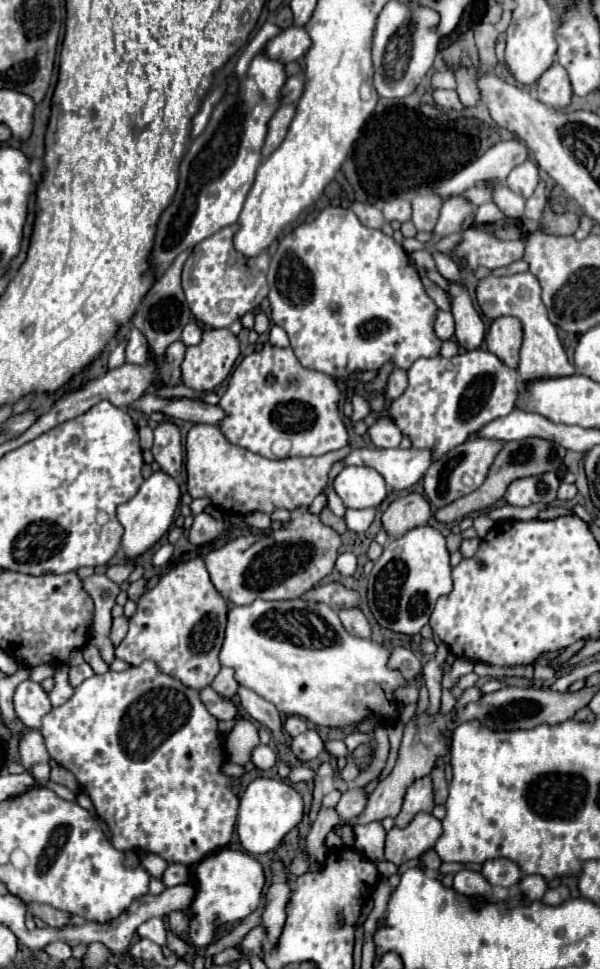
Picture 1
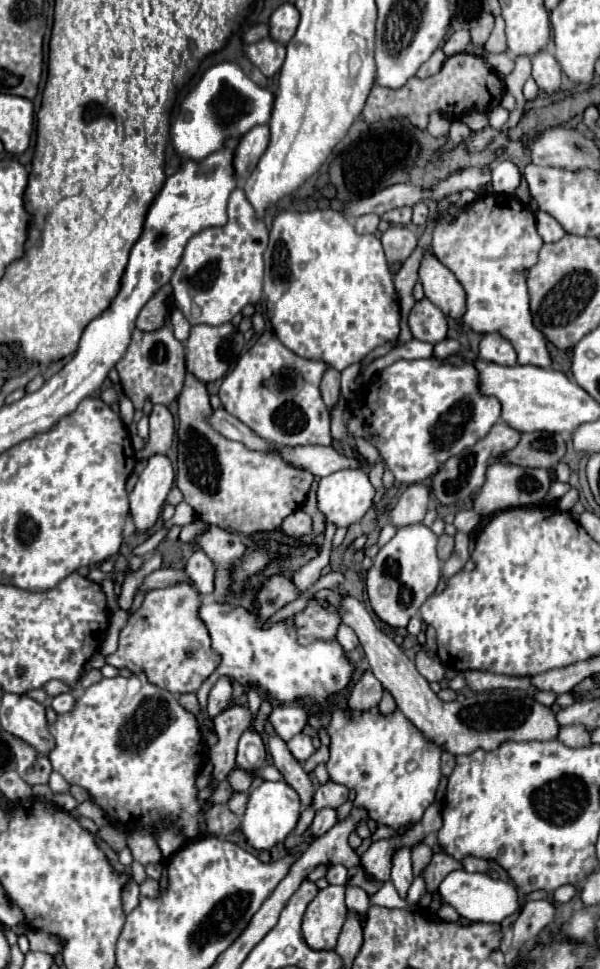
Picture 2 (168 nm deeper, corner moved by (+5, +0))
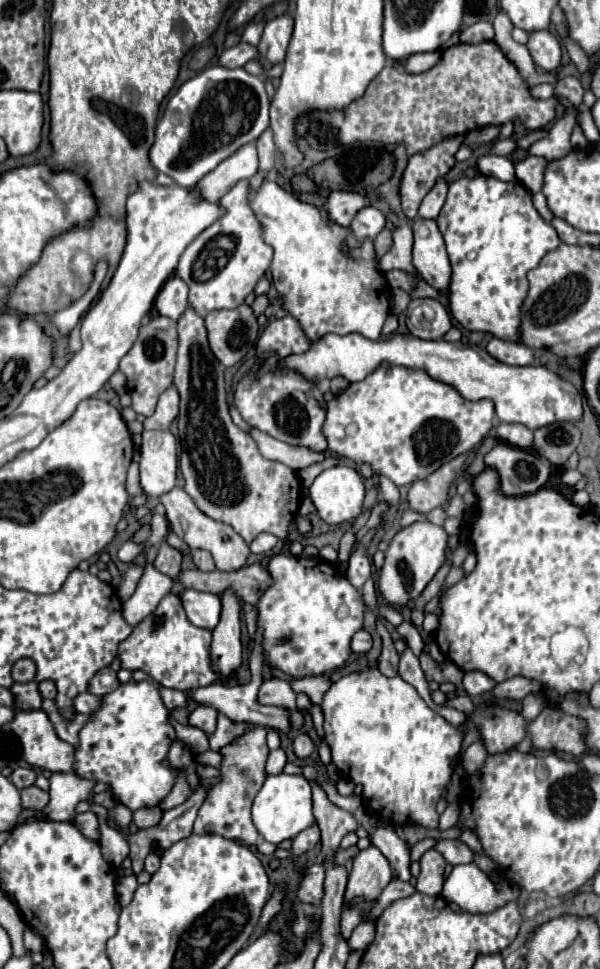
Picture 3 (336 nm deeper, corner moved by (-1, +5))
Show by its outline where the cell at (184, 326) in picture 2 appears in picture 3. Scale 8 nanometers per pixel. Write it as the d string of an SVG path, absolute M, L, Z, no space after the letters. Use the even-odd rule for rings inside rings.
M173 274L161 288L161 292L157 294L155 302L153 302L153 308L161 314L161 316L167 316L171 320L179 320L181 312L185 312L187 308L187 284L177 276Z

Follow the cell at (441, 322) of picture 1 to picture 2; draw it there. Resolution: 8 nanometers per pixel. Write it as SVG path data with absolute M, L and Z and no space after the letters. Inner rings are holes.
M421 299L409 313L409 329L415 339L435 345L447 337L447 317L429 299Z

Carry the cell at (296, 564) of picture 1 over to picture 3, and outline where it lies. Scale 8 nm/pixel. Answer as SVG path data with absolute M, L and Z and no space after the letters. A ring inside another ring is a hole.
M193 550L191 556L193 556L193 562L195 562L195 566L199 570L203 570L203 572L215 570L215 562L213 562L213 558L211 558L211 554L207 550Z

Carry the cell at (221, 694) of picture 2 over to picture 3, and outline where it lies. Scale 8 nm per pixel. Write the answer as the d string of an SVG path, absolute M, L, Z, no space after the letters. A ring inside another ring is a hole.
M195 708L191 714L189 714L189 720L187 720L189 726L195 726L195 728L201 728L207 736L215 732L215 726L217 726L217 710L215 708Z

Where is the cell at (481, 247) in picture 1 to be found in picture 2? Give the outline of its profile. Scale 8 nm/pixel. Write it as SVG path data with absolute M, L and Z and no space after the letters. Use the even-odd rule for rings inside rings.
M487 193L471 203L455 223L437 221L433 231L433 255L457 277L467 293L463 325L477 333L499 331L511 341L519 355L519 365L551 367L545 335L533 325L529 309L529 289L523 269L537 261L543 245L535 229L535 215L513 195Z

